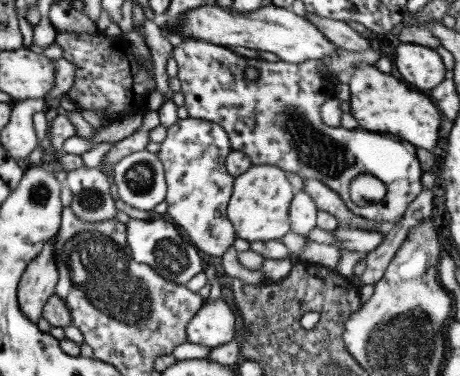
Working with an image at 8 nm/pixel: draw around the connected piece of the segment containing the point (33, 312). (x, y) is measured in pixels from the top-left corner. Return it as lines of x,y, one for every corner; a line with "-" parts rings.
56,234
44,245
38,256
26,265
16,288
18,309
32,323
40,319
44,303
54,294
58,278
52,258
54,238

